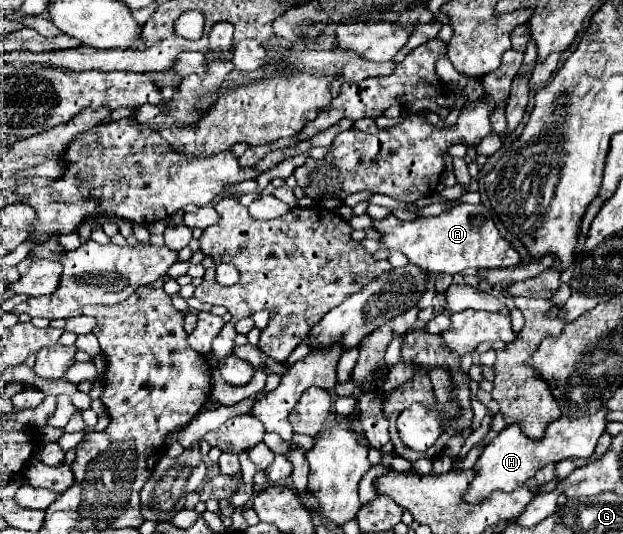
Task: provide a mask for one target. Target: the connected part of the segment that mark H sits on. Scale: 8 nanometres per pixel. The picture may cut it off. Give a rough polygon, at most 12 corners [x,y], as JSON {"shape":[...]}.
{"shape":[[606,408],[558,418],[540,442],[506,426],[474,464],[466,504],[512,492],[550,462],[590,458]]}

